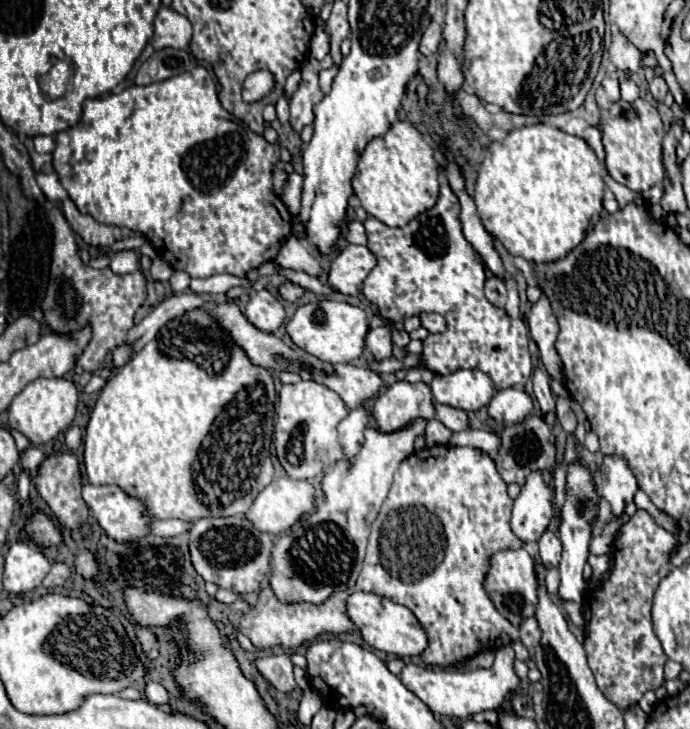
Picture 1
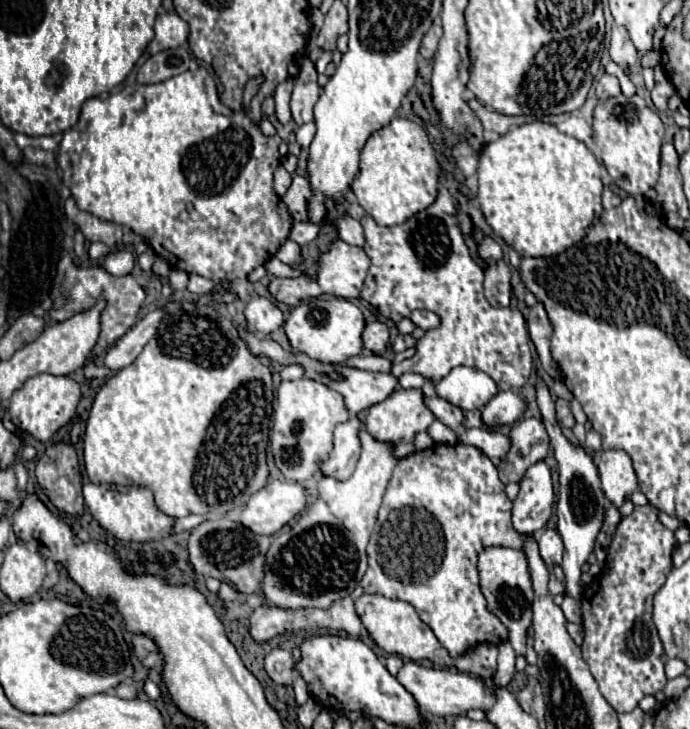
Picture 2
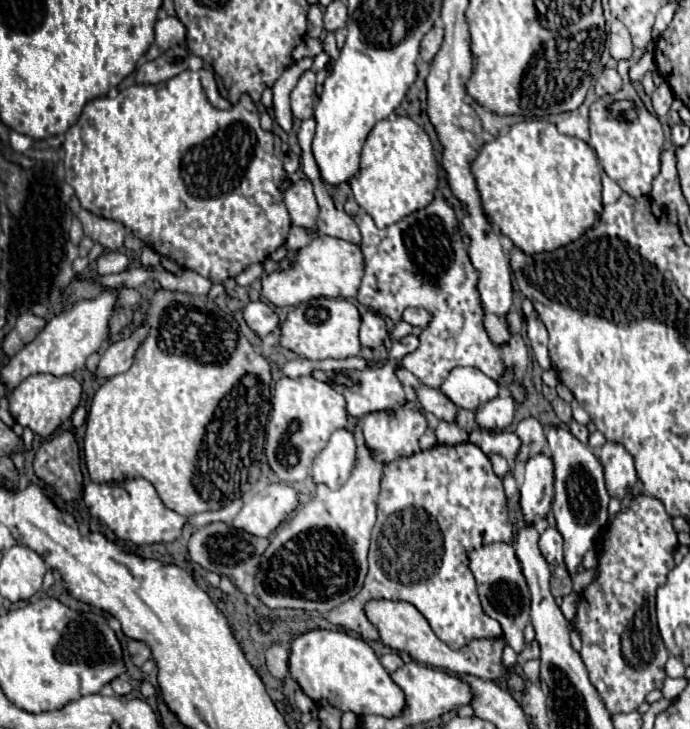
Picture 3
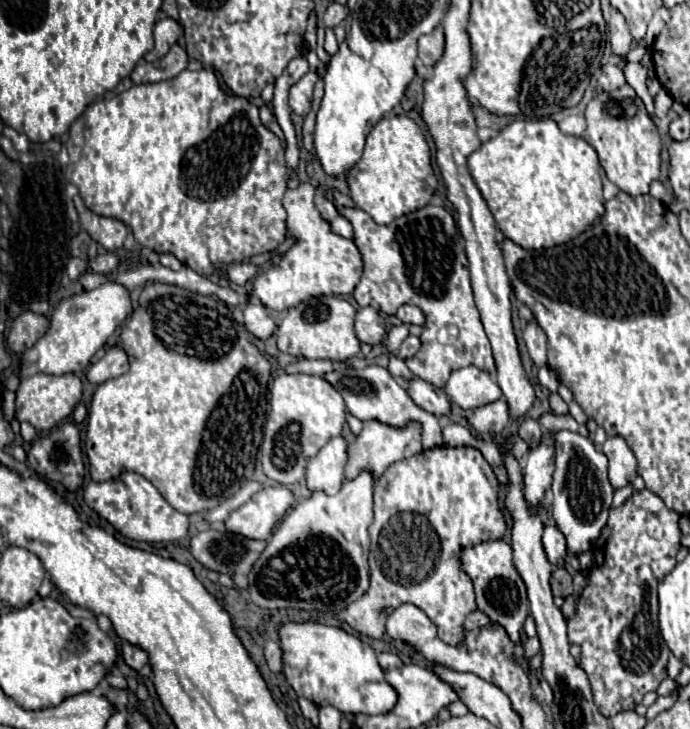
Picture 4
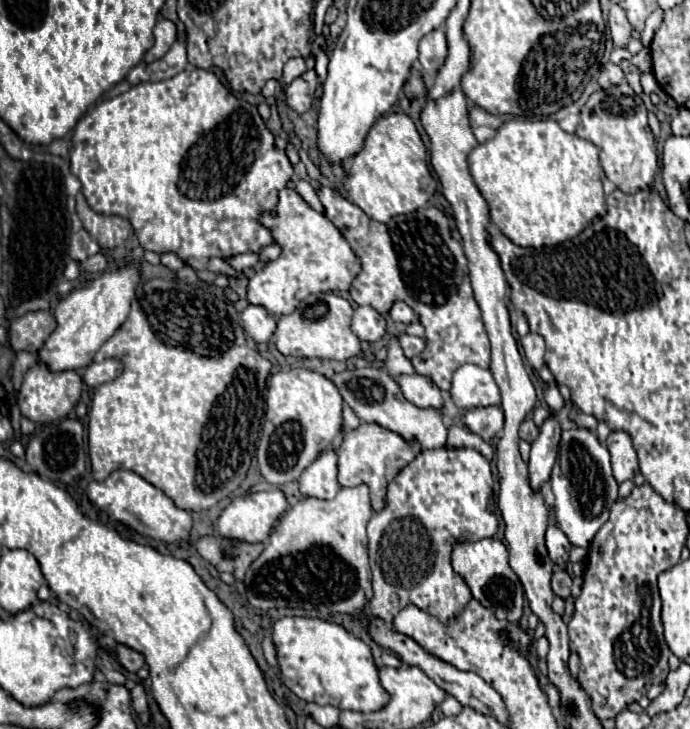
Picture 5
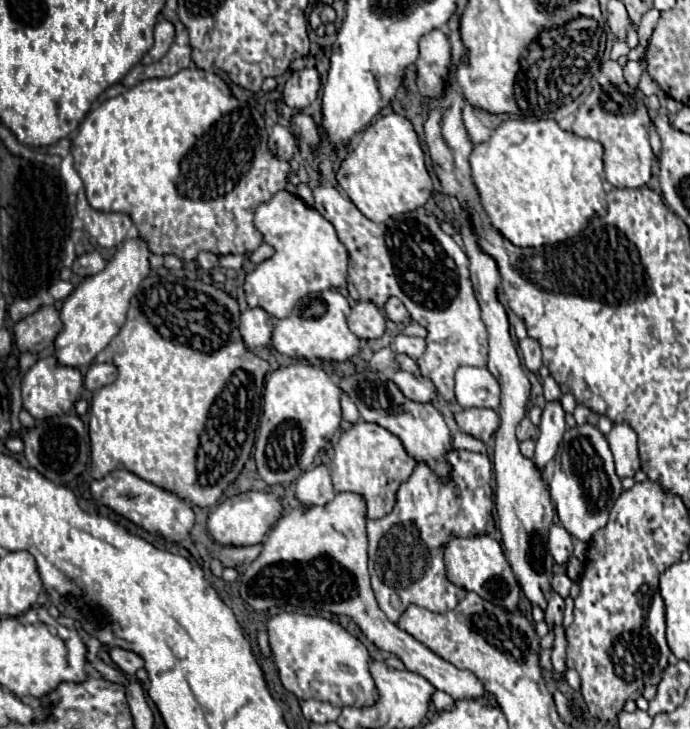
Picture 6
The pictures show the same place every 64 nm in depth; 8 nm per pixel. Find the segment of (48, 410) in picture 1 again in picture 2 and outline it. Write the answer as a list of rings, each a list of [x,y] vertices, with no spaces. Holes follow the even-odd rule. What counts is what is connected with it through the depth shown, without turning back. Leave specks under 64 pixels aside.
[[[38,374],[28,378],[22,388],[18,388],[12,398],[8,400],[8,414],[12,422],[24,430],[26,434],[48,442],[64,424],[68,424],[80,402],[80,386],[68,376],[52,376],[52,374]]]

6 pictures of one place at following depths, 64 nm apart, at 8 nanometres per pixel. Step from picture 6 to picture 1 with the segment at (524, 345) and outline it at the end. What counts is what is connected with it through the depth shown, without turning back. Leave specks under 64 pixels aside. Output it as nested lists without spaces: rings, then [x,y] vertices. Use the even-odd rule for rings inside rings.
[[[542,296],[532,306],[530,316],[528,316],[528,326],[530,326],[532,340],[538,344],[540,360],[544,362],[544,368],[554,380],[562,380],[562,364],[554,348],[554,340],[558,336],[558,324],[546,296]]]

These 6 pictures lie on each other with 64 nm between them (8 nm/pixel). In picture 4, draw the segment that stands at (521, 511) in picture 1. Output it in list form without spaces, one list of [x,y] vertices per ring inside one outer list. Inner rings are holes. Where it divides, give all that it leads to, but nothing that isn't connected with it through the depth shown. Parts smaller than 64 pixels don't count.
[[[554,432],[542,436],[542,440],[528,452],[528,462],[524,468],[524,494],[526,502],[532,508],[542,506],[544,492],[552,484],[552,472],[554,472],[552,434]]]

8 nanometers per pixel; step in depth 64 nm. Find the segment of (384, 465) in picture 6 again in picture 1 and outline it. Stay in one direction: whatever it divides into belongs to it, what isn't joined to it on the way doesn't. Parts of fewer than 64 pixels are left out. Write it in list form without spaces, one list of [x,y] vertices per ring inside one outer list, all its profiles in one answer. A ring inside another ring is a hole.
[[[394,382],[390,384],[372,406],[372,426],[384,434],[392,434],[392,430],[402,430],[416,422],[416,418],[432,420],[434,400],[428,384],[408,384]]]

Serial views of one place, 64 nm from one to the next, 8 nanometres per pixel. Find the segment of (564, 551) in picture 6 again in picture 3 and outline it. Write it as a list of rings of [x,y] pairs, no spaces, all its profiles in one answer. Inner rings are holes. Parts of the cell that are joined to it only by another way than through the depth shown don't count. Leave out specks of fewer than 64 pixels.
[[[546,528],[540,536],[540,550],[548,564],[558,566],[564,562],[564,552],[562,552],[562,534],[556,528]]]

